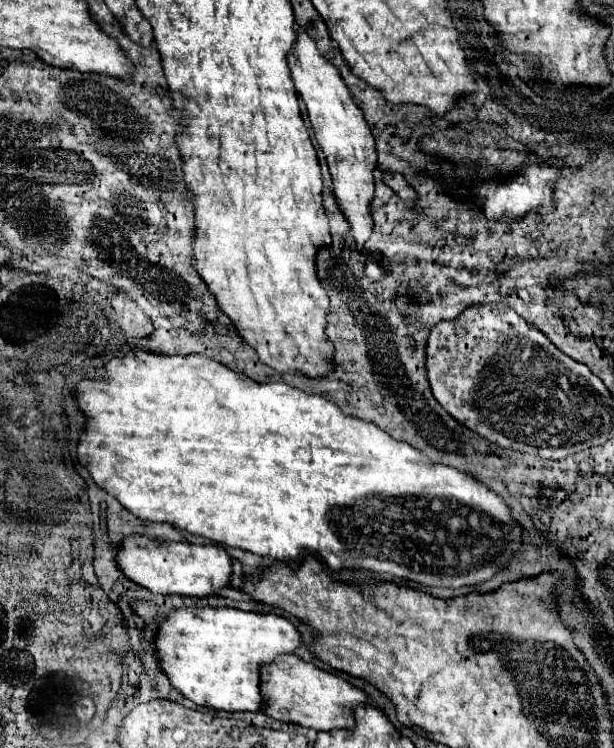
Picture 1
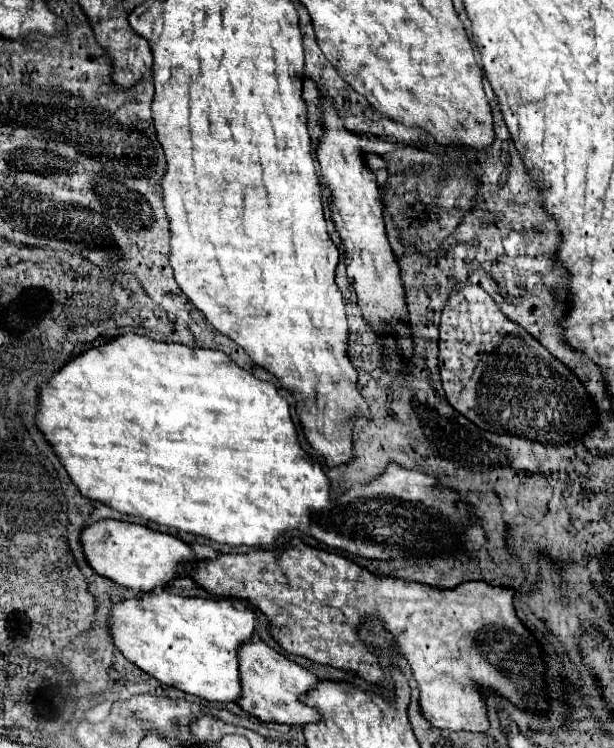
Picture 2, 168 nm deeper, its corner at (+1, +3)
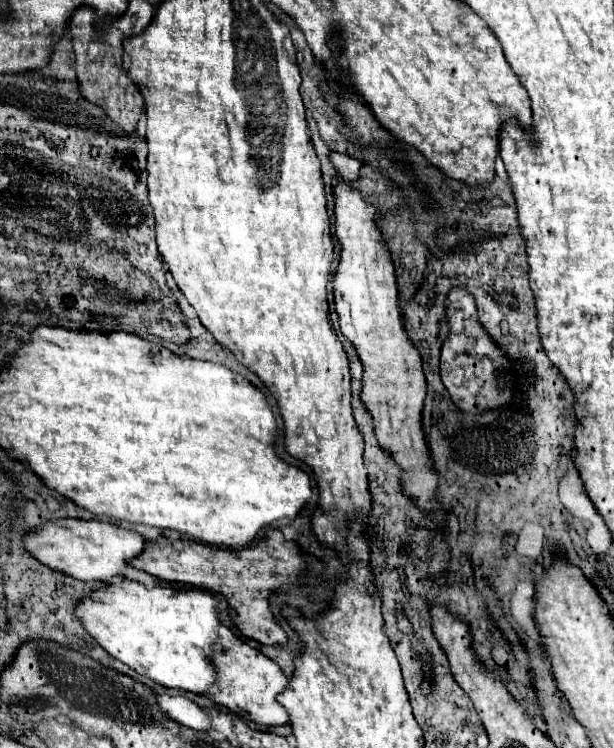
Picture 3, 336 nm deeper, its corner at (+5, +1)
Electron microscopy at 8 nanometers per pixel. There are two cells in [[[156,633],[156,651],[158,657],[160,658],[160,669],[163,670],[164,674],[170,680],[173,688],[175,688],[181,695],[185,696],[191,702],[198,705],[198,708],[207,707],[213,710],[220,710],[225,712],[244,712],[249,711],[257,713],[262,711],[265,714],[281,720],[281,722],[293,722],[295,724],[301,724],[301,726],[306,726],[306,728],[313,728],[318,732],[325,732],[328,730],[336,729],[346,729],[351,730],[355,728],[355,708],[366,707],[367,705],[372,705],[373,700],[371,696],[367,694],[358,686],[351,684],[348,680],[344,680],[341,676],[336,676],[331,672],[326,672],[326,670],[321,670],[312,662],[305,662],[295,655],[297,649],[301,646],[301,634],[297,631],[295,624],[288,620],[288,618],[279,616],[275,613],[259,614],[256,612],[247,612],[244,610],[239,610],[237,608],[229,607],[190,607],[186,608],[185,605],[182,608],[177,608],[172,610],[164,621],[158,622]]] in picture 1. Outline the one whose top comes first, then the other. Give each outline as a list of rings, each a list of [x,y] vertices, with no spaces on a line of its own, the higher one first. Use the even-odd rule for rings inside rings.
[[[190,607],[172,610],[164,621],[158,622],[156,651],[160,669],[173,688],[198,708],[207,707],[225,712],[257,713],[262,711],[266,699],[261,689],[261,667],[271,664],[279,656],[295,655],[301,646],[301,634],[288,618],[275,613],[259,614],[229,607]]]
[[[296,655],[279,656],[271,664],[261,667],[261,689],[266,699],[262,712],[281,720],[293,722],[318,732],[355,728],[355,708],[372,705],[373,700],[358,686],[321,670],[312,662],[305,662]]]

